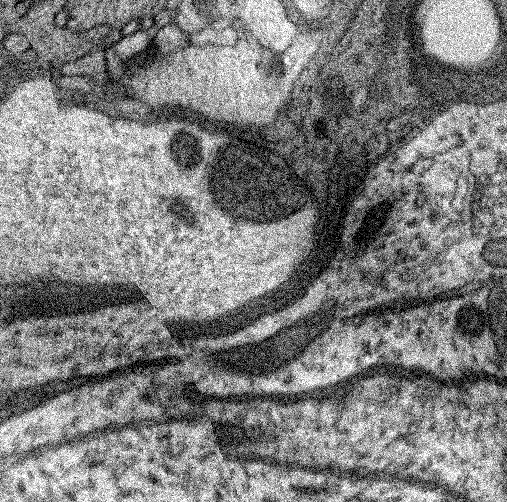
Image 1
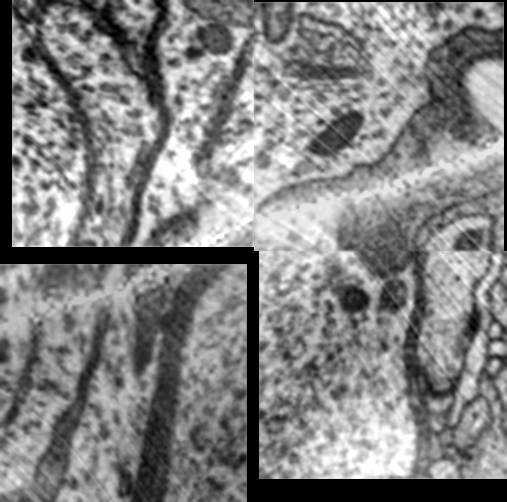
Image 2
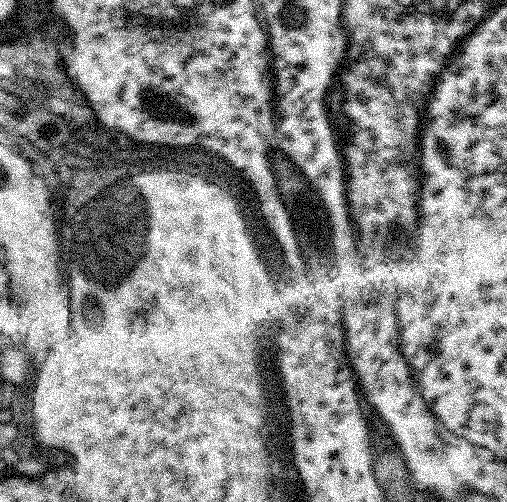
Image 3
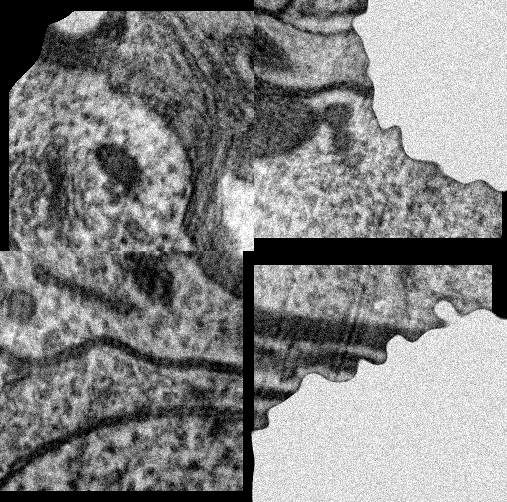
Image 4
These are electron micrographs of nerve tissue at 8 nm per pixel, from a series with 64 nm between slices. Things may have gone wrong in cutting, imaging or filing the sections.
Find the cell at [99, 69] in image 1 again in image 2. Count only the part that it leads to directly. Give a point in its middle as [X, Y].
[474, 418]

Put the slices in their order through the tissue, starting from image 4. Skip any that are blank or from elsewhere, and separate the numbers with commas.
4, 2, 3, 1

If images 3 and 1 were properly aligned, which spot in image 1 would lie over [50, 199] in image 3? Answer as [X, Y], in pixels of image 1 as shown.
[252, 128]

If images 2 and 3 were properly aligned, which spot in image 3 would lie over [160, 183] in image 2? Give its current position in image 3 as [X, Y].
[318, 144]

